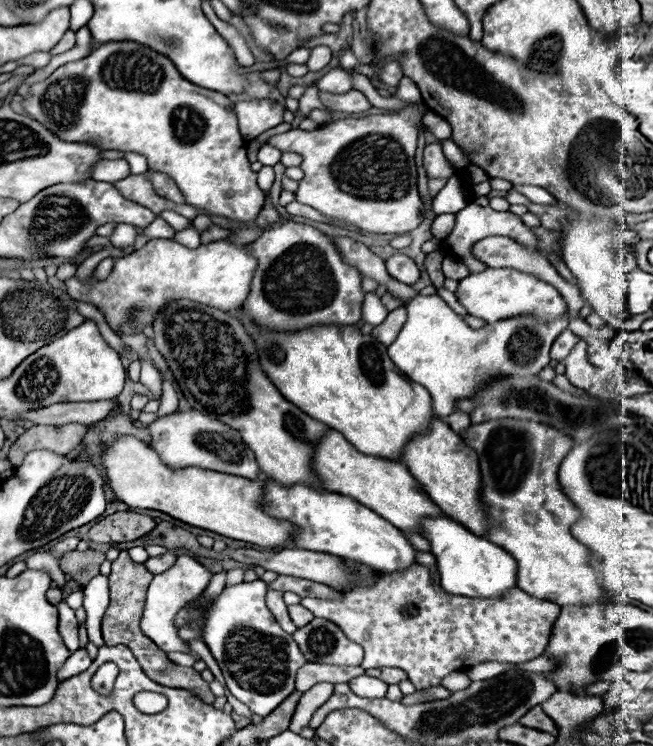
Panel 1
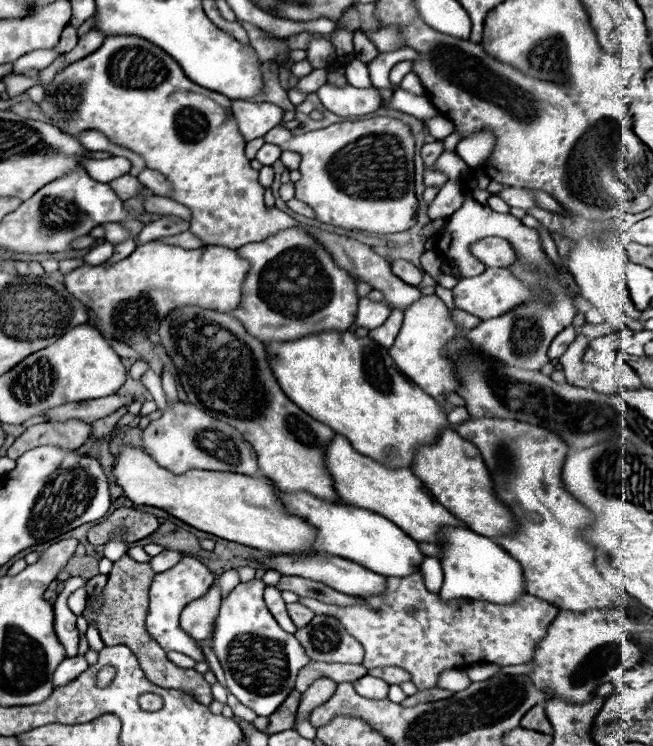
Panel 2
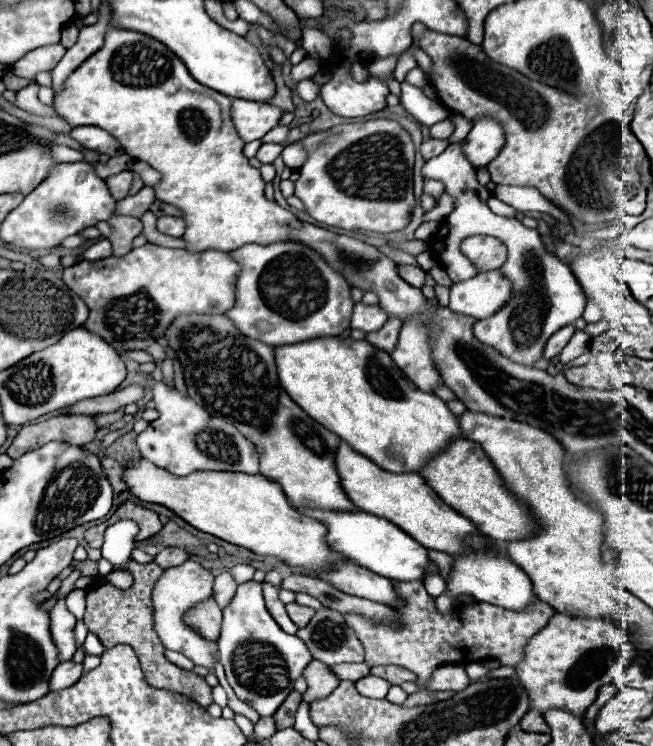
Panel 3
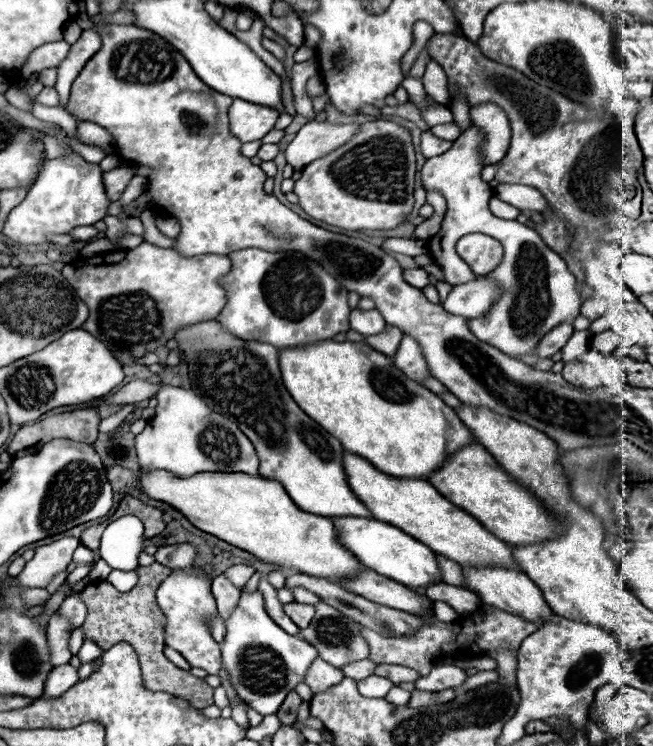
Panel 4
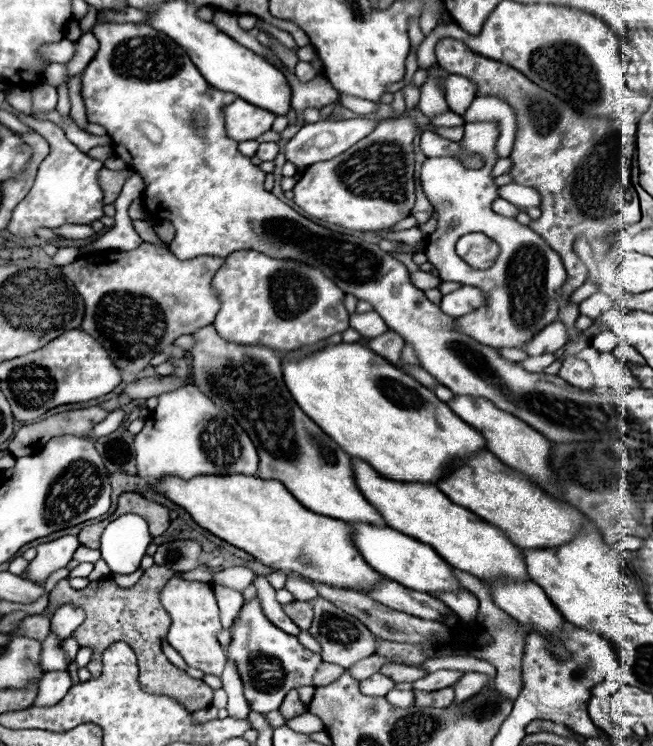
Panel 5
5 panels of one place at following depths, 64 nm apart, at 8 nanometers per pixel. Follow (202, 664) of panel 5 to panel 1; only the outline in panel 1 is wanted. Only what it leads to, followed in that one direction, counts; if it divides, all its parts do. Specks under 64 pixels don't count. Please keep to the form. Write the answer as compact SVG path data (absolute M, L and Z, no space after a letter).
M178 556L170 570L154 576L154 580L148 588L148 598L146 598L146 606L142 612L140 628L152 642L156 642L156 646L160 646L160 650L164 650L164 652L188 652L186 642L182 638L178 638L178 630L174 628L174 614L184 604L196 600L206 590L210 576L212 574L190 556Z

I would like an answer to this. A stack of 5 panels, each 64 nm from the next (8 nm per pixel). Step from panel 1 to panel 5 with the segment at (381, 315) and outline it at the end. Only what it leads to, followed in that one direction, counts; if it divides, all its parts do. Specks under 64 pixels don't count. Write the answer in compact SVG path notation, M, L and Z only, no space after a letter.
M374 310L366 312L366 314L354 312L350 316L350 328L360 332L364 338L376 338L376 336L380 336L380 334L384 334L388 330L384 320Z

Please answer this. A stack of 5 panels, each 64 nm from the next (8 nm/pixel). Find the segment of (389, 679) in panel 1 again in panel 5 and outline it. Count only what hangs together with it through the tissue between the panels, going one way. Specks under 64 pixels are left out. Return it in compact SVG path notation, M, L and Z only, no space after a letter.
M384 664L380 668L380 674L392 678L394 682L414 682L414 680L422 678L426 672L422 668L404 666L404 664Z

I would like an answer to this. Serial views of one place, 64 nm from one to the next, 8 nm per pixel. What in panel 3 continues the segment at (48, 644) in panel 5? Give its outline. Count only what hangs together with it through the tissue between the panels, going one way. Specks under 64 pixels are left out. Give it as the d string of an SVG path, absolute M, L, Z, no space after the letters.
M60 598L54 608L50 610L50 632L56 642L56 648L60 650L60 660L72 660L76 652L76 642L74 642L74 626L76 618L68 612L64 598Z

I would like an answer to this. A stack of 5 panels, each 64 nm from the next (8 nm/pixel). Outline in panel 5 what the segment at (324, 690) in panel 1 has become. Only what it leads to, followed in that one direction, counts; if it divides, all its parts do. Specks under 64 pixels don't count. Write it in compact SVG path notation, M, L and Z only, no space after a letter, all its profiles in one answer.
M322 662L322 664L318 666L314 678L312 678L312 684L314 684L314 688L328 686L328 684L336 682L340 676L342 676L342 674L340 674L340 666L332 666L332 664L328 664L328 662Z

